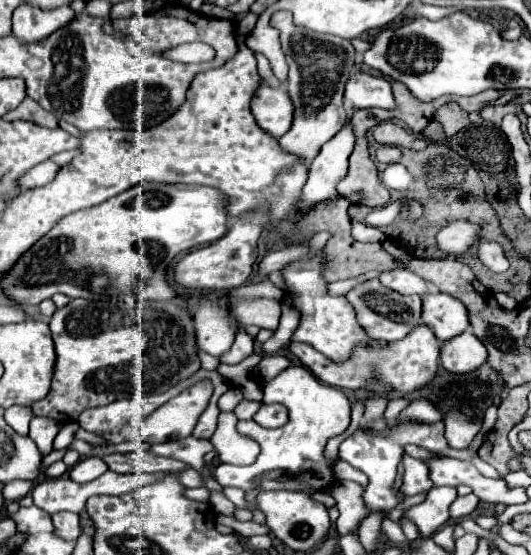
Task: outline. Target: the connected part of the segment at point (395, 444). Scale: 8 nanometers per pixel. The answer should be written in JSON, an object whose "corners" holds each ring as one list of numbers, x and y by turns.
{"corners":[[403,420,403,422,397,422,395,426,389,426,385,428,383,432,375,432,375,430,367,430,367,428,357,428,351,436,347,436,341,446,339,446,339,458,349,462,353,468,361,470,363,474,367,474,369,478,369,486,365,488,365,506,369,512,377,512,377,510,393,510,397,504,399,504,399,498,397,498,397,492,391,490,391,484,395,480,395,474,397,474,397,464,401,462,403,454,405,454,405,446,407,444,415,444,415,446,421,446,421,448,427,448,431,452,437,452,437,454,443,454,443,456,451,456,451,458,457,458,457,460,467,460,471,462,473,466,477,466,478,471,483,476,489,476,489,478,499,478,499,472,485,464,477,452,471,452,471,450,453,450,447,442,445,442,445,436,443,436,443,422,435,422,435,424,427,424,427,422,415,422,415,420]]}

